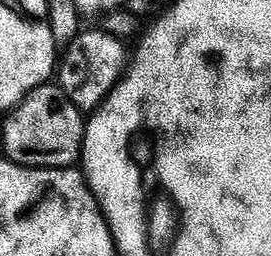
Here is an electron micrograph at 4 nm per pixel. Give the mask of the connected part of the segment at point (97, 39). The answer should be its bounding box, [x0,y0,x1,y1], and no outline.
[57,28,129,112]

